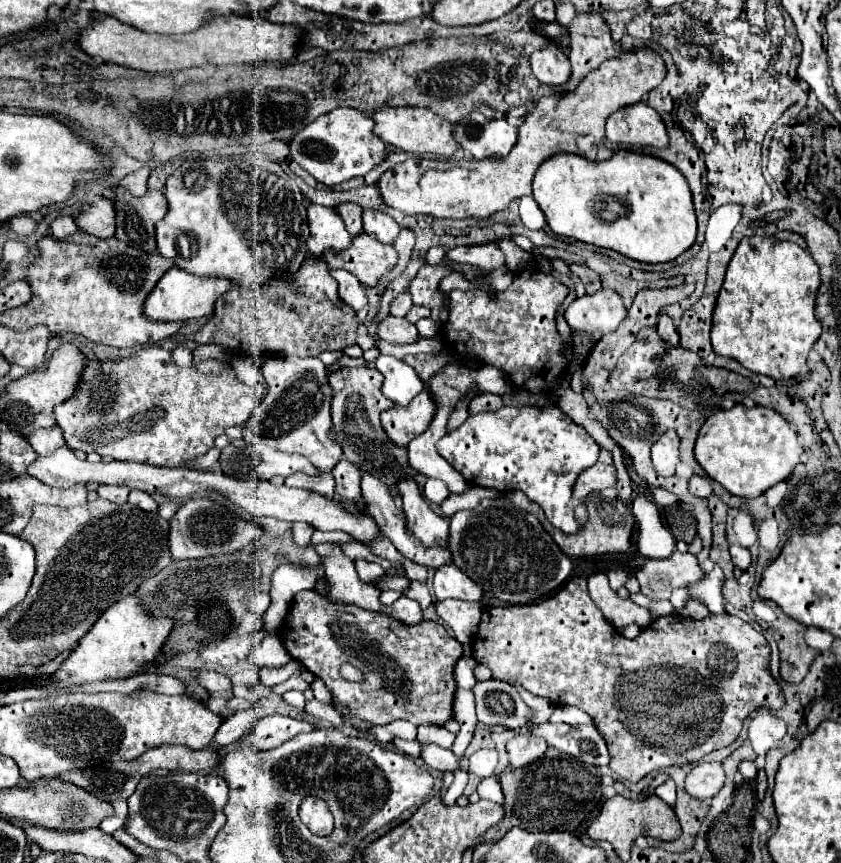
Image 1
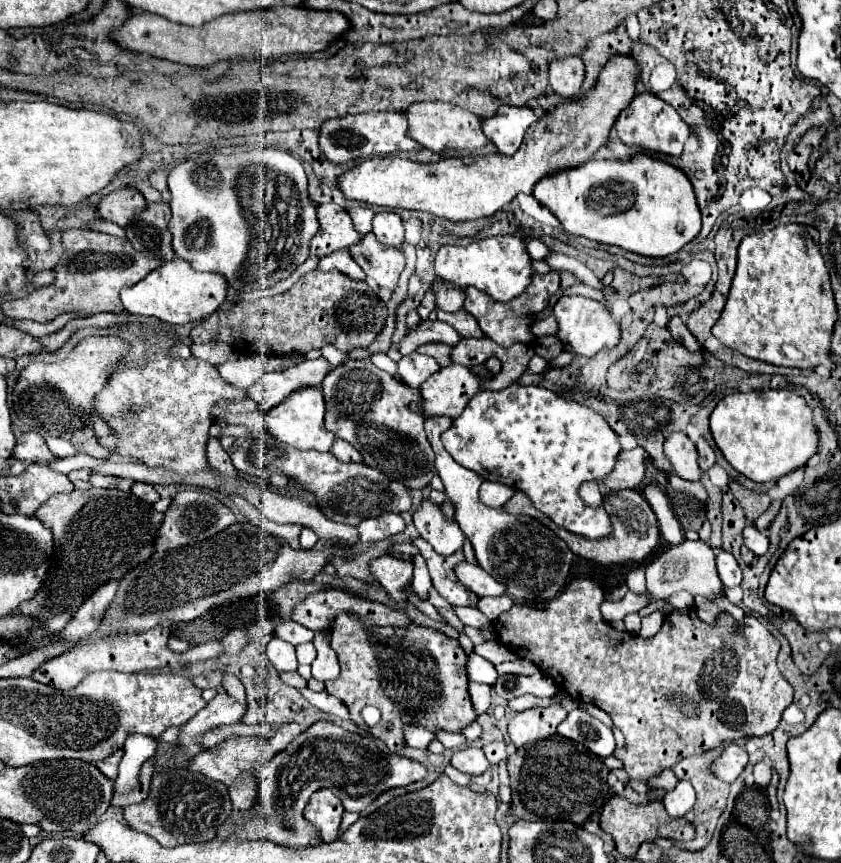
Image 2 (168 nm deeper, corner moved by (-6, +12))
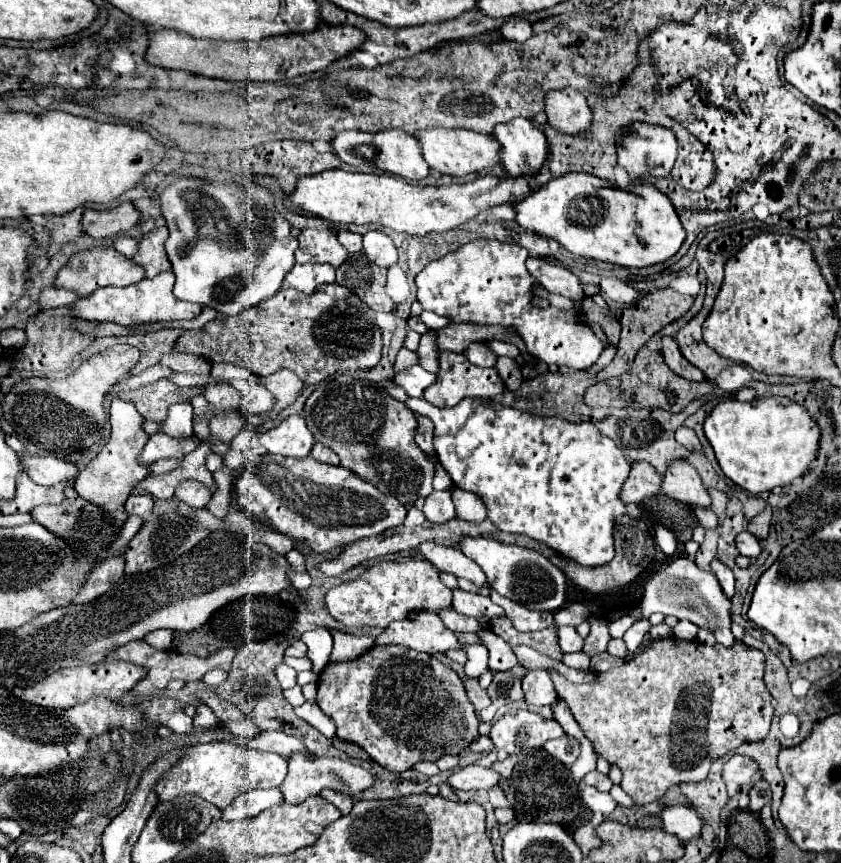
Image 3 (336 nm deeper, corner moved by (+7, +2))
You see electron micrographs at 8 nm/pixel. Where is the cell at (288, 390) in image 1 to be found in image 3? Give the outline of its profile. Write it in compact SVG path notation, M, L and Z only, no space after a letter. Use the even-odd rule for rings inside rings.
M296 414L280 422L276 428L262 432L258 436L258 442L272 454L304 458L312 450L314 436L310 434L304 418Z

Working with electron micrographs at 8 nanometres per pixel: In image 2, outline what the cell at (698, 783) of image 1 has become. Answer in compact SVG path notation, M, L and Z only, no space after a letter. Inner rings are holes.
M729 744L723 748L723 752L715 758L715 762L711 762L711 774L715 778L719 778L721 782L731 784L747 766L747 752L743 752L737 744Z

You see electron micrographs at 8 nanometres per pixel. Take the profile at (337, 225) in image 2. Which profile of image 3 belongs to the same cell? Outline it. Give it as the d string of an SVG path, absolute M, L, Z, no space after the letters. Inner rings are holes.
M330 228L304 230L298 236L296 262L326 262L338 268L348 258L348 252L338 242L336 234Z

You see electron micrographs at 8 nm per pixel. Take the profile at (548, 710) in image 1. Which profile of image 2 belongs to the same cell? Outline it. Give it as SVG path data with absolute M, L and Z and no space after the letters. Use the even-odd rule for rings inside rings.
M489 640L489 642L483 642L479 646L475 646L475 652L483 658L487 658L491 664L501 664L501 662L509 662L509 660L515 660L515 652L509 652L505 646L499 646L499 642L495 640Z

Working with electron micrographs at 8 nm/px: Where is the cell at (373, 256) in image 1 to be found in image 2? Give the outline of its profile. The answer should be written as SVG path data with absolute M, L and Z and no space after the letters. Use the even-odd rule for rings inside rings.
M369 232L359 244L349 248L353 260L365 270L367 278L375 280L379 286L395 290L399 274L405 268L405 256L401 248L385 246L377 242L375 234Z

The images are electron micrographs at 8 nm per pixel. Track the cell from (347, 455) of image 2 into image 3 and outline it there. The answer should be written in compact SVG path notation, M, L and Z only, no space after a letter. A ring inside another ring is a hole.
M316 442L316 444L312 446L310 456L314 456L316 460L320 460L320 462L324 462L324 464L334 464L334 466L338 466L338 464L340 464L340 460L338 460L336 452L334 452L332 448L328 448L328 446L324 446L324 444L320 444L320 442Z

